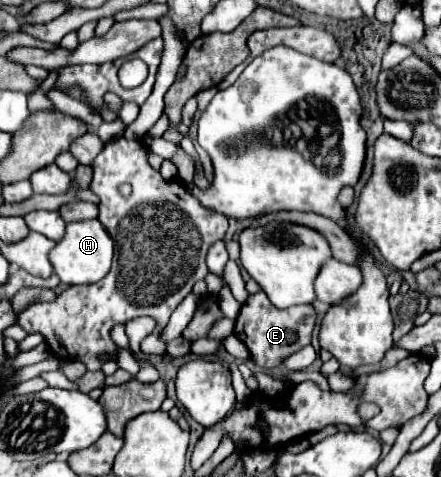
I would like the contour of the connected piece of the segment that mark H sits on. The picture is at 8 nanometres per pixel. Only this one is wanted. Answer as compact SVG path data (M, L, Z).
M87 220L87 222L71 222L67 224L65 236L55 244L55 248L49 252L49 260L55 268L55 274L61 278L63 284L95 284L103 280L111 268L113 260L113 240L107 234L105 226L99 220Z

